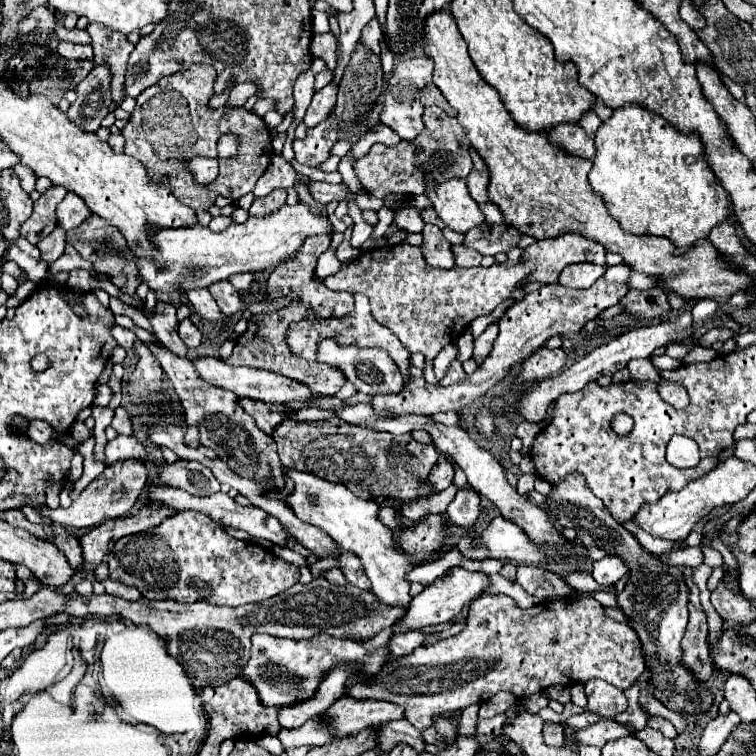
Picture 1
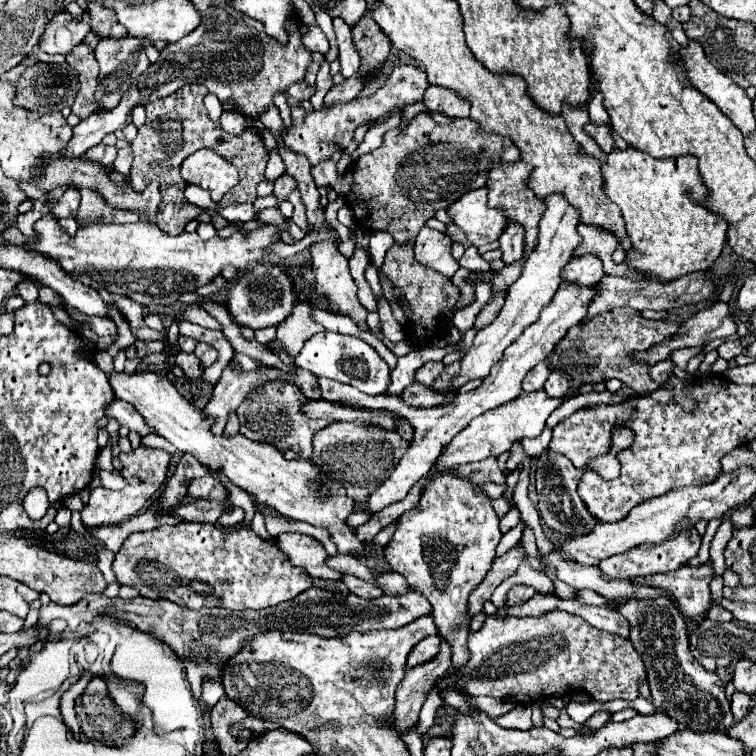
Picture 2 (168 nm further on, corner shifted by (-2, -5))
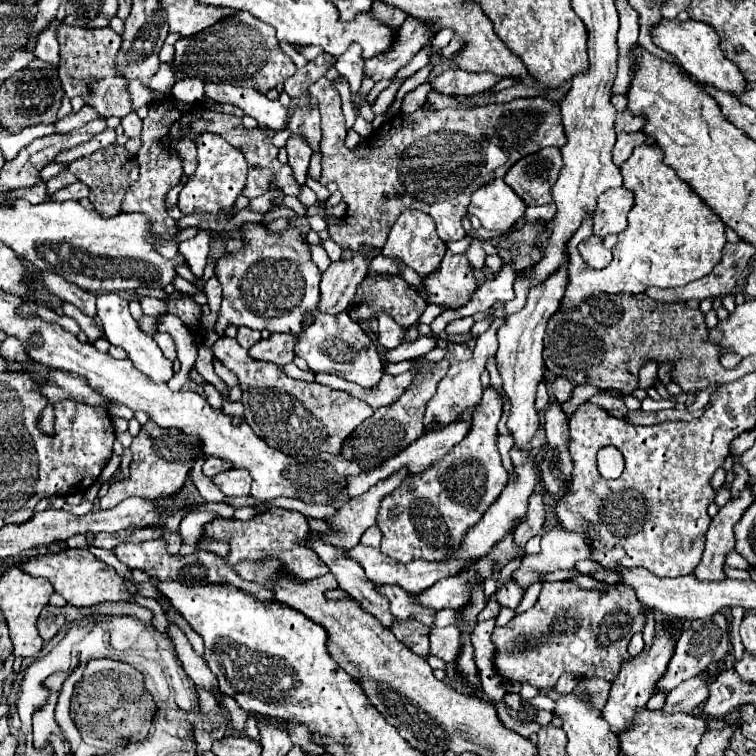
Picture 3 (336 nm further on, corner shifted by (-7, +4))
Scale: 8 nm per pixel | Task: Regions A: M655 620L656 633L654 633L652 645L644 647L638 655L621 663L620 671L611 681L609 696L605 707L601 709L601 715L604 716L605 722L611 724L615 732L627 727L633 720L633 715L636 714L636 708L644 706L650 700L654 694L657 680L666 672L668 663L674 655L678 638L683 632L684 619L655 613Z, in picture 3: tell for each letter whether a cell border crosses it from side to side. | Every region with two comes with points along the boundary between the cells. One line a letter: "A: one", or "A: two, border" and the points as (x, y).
A: one

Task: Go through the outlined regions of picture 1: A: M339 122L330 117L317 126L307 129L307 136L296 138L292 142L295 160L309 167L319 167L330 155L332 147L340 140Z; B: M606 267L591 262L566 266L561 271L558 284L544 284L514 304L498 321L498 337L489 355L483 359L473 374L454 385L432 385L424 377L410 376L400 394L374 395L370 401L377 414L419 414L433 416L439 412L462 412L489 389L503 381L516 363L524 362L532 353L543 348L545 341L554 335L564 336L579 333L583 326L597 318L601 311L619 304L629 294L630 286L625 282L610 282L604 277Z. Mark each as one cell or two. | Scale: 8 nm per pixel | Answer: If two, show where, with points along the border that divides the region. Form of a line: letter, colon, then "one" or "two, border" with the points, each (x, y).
A: one
B: two, border (603, 276), (599, 276), (587, 288), (571, 288), (560, 283), (558, 284)

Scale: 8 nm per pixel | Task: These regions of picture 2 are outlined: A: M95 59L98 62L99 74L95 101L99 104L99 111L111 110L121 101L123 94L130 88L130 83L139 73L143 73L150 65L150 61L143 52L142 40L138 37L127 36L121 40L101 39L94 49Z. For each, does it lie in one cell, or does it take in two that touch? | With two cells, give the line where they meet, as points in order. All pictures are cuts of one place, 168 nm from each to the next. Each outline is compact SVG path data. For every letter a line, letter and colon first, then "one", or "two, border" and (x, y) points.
A: one

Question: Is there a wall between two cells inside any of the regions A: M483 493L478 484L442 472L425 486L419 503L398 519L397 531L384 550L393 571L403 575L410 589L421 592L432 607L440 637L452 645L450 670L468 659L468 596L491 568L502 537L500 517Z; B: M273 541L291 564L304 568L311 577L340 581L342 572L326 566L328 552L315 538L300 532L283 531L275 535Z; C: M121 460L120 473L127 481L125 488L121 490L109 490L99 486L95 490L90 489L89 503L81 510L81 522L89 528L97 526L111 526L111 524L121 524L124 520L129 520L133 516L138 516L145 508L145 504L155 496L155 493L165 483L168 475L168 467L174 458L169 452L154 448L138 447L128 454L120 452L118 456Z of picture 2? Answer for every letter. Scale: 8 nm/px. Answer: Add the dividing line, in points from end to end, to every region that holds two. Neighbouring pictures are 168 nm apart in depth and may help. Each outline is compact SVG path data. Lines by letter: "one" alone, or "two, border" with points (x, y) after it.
A: one
B: one
C: one

